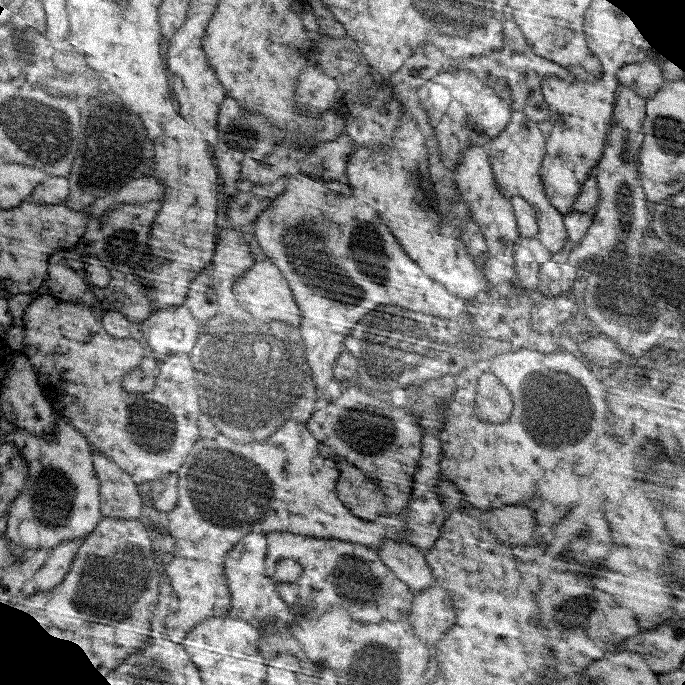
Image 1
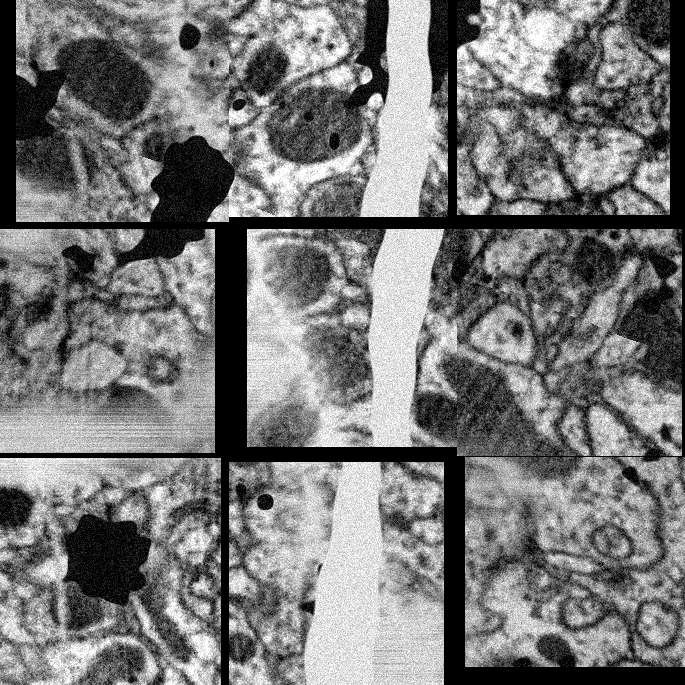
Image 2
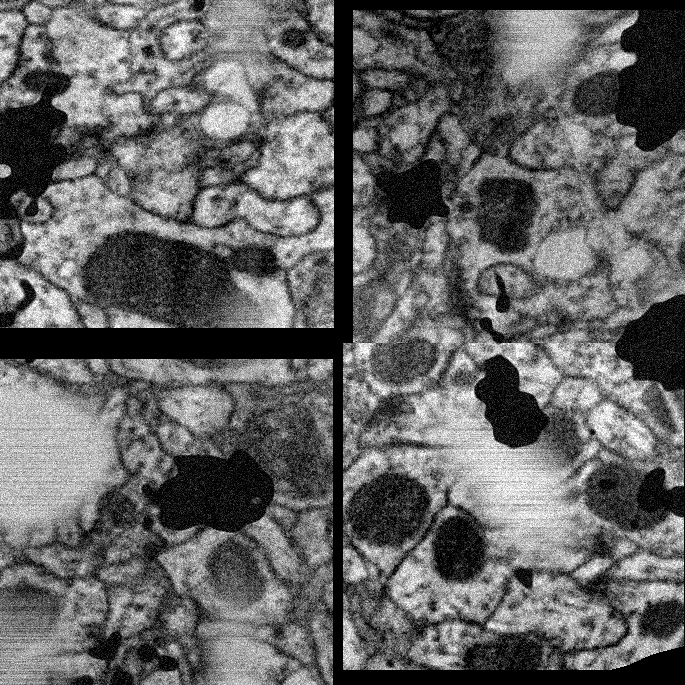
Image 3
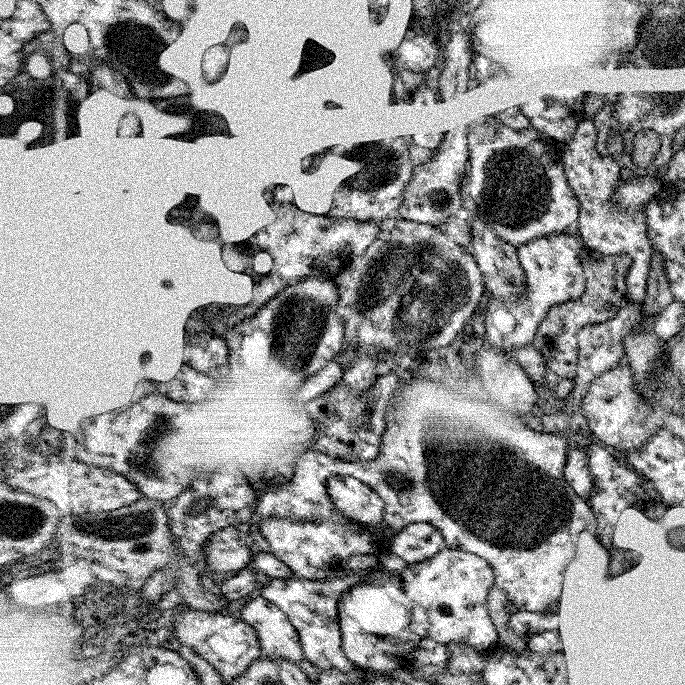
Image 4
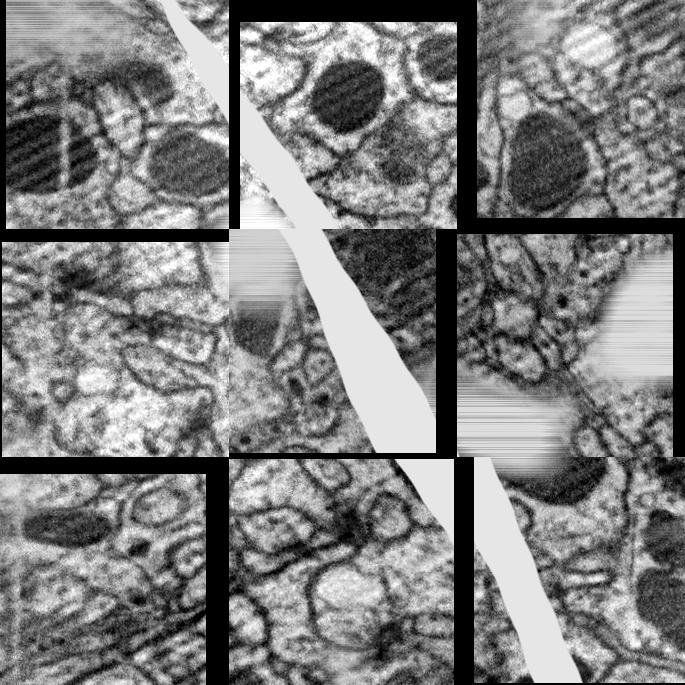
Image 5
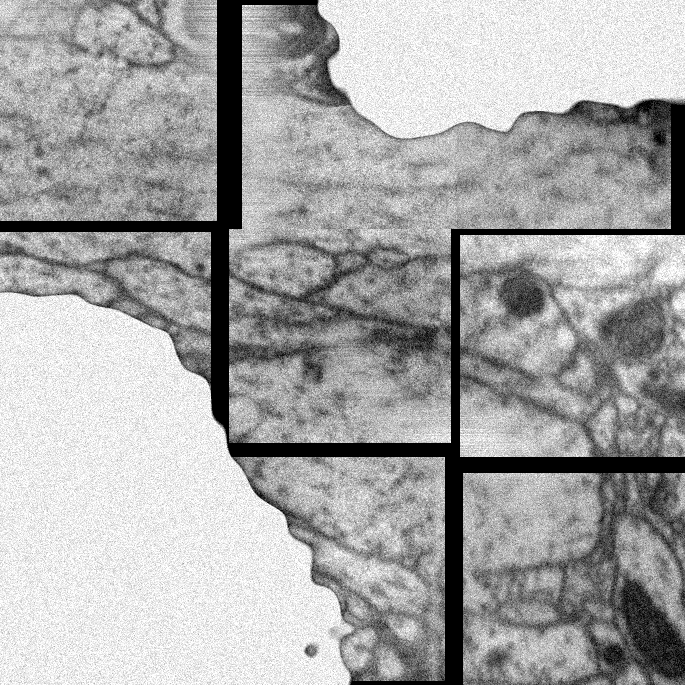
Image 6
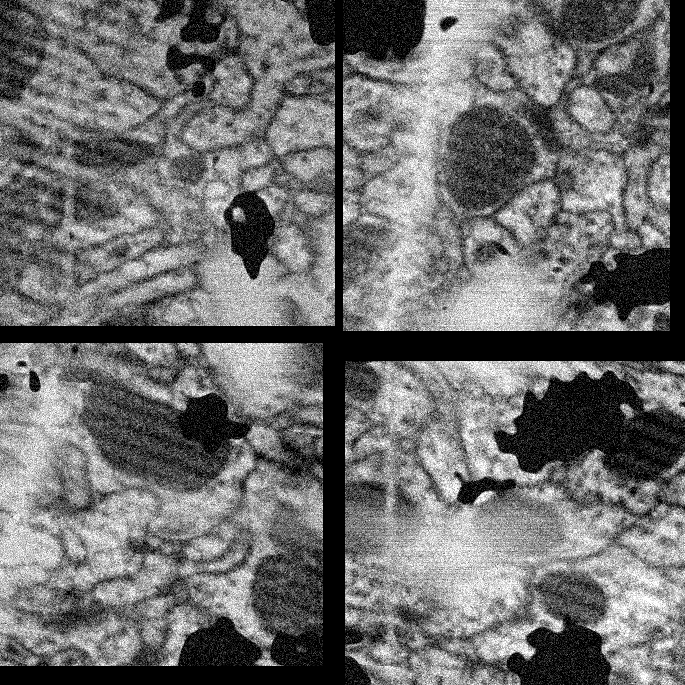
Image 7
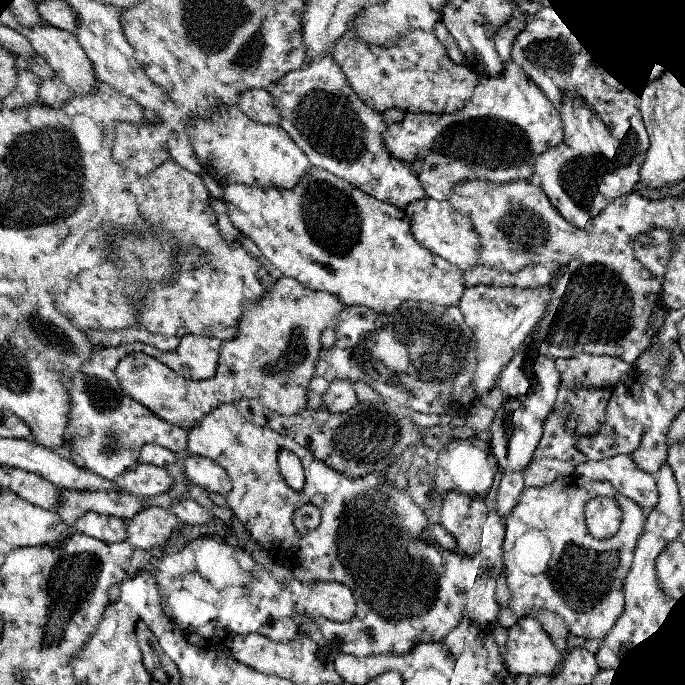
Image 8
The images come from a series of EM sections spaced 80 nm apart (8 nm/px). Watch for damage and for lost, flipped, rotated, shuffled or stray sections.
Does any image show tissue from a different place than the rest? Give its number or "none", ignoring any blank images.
6

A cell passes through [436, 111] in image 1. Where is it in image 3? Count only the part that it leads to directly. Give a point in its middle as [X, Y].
[184, 99]

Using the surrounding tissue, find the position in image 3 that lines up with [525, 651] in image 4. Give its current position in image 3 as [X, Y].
[67, 138]

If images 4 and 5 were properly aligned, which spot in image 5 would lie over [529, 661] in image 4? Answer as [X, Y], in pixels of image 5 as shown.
[562, 614]

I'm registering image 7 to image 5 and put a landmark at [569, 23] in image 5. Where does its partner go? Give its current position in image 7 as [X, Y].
[511, 14]

